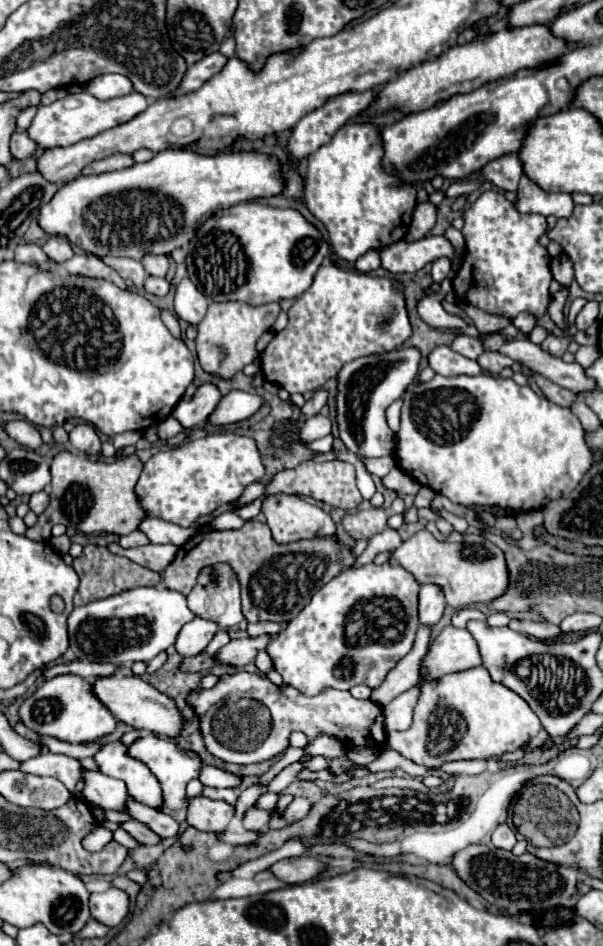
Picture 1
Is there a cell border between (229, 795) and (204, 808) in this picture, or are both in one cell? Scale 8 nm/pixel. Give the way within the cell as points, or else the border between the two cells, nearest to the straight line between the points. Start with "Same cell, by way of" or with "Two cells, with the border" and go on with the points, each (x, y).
Two cells, with the border (201, 794), (205, 798), (213, 799), (214, 801), (226, 802), (229, 803), (229, 806), (235, 806)

